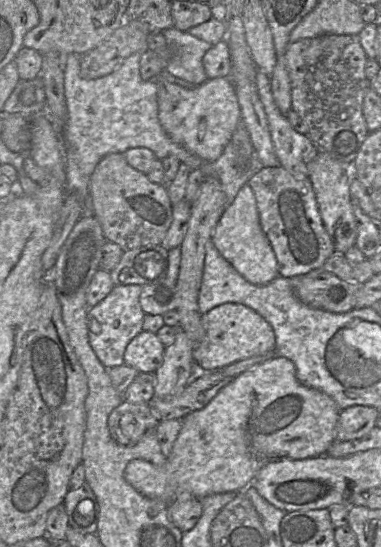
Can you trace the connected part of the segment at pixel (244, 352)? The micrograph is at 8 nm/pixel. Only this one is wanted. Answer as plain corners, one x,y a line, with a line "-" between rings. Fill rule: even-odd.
224,303
201,314
203,337
195,346
193,359
200,372
216,371
240,360
275,352
275,335
270,324
251,308

